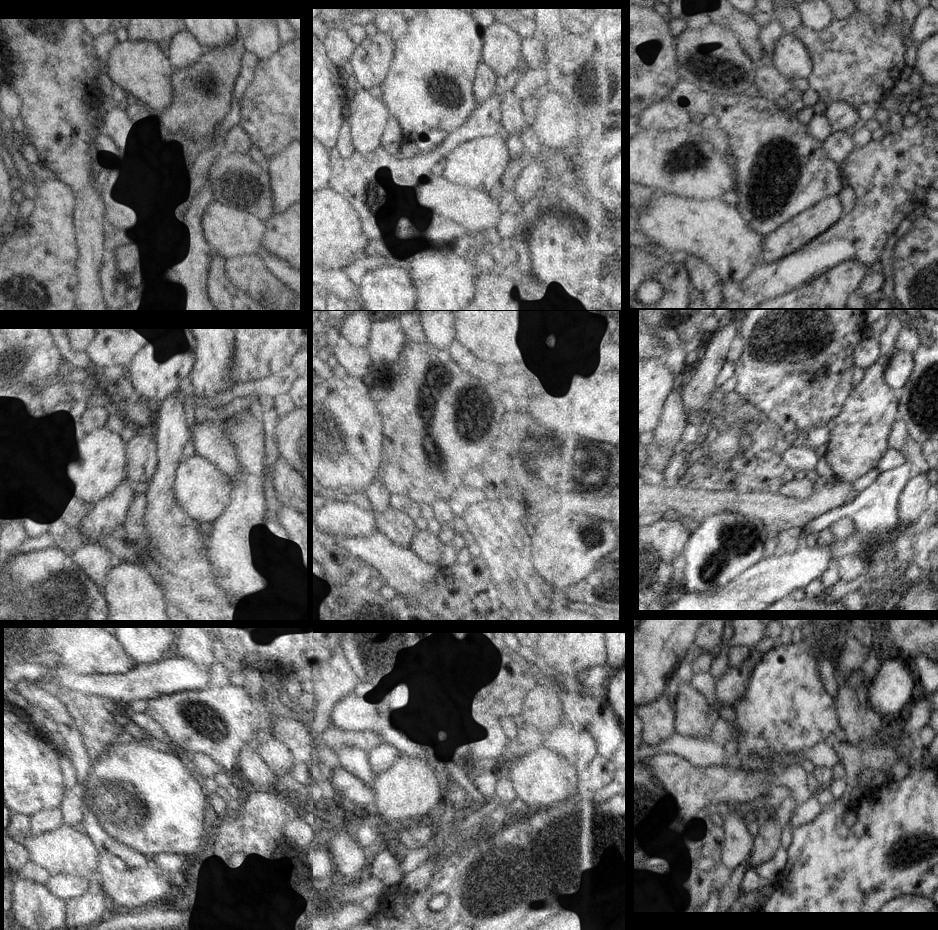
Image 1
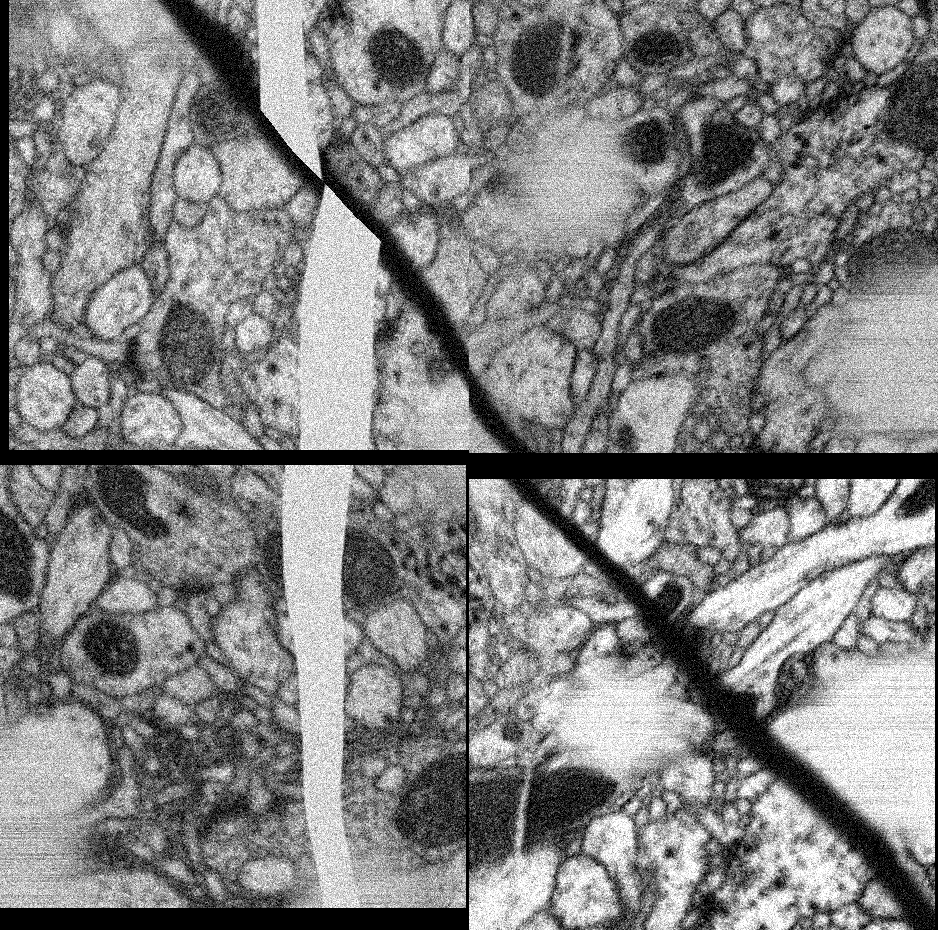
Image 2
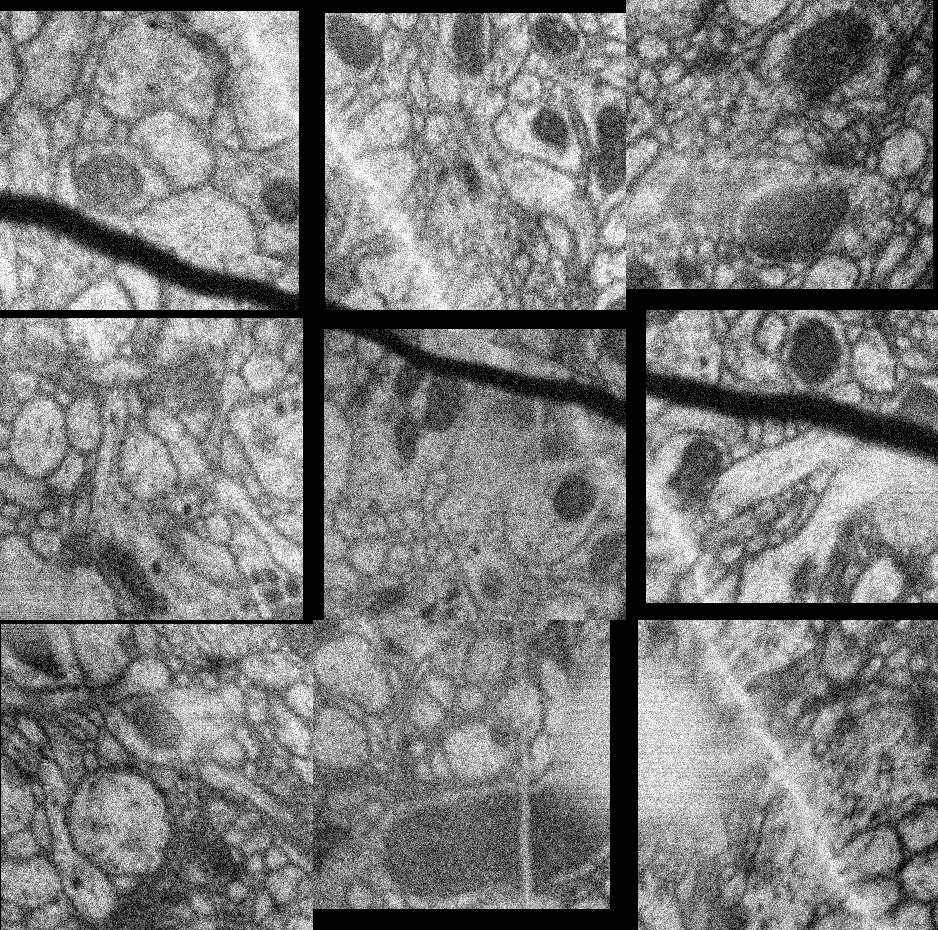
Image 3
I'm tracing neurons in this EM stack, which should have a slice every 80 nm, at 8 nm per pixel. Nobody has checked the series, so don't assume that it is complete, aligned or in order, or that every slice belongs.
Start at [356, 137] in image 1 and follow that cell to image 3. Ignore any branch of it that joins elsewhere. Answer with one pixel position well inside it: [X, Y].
[255, 101]

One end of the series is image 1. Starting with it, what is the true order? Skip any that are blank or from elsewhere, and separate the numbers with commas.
1, 3, 2

